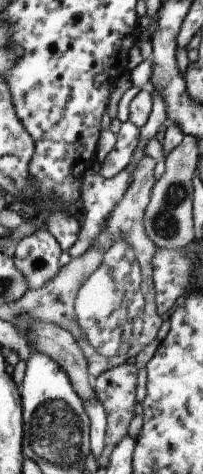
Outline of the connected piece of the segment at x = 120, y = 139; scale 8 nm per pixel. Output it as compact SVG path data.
M132 121L122 123L117 132L117 142L101 164L100 174L111 179L123 173L131 165L141 141L141 128Z

